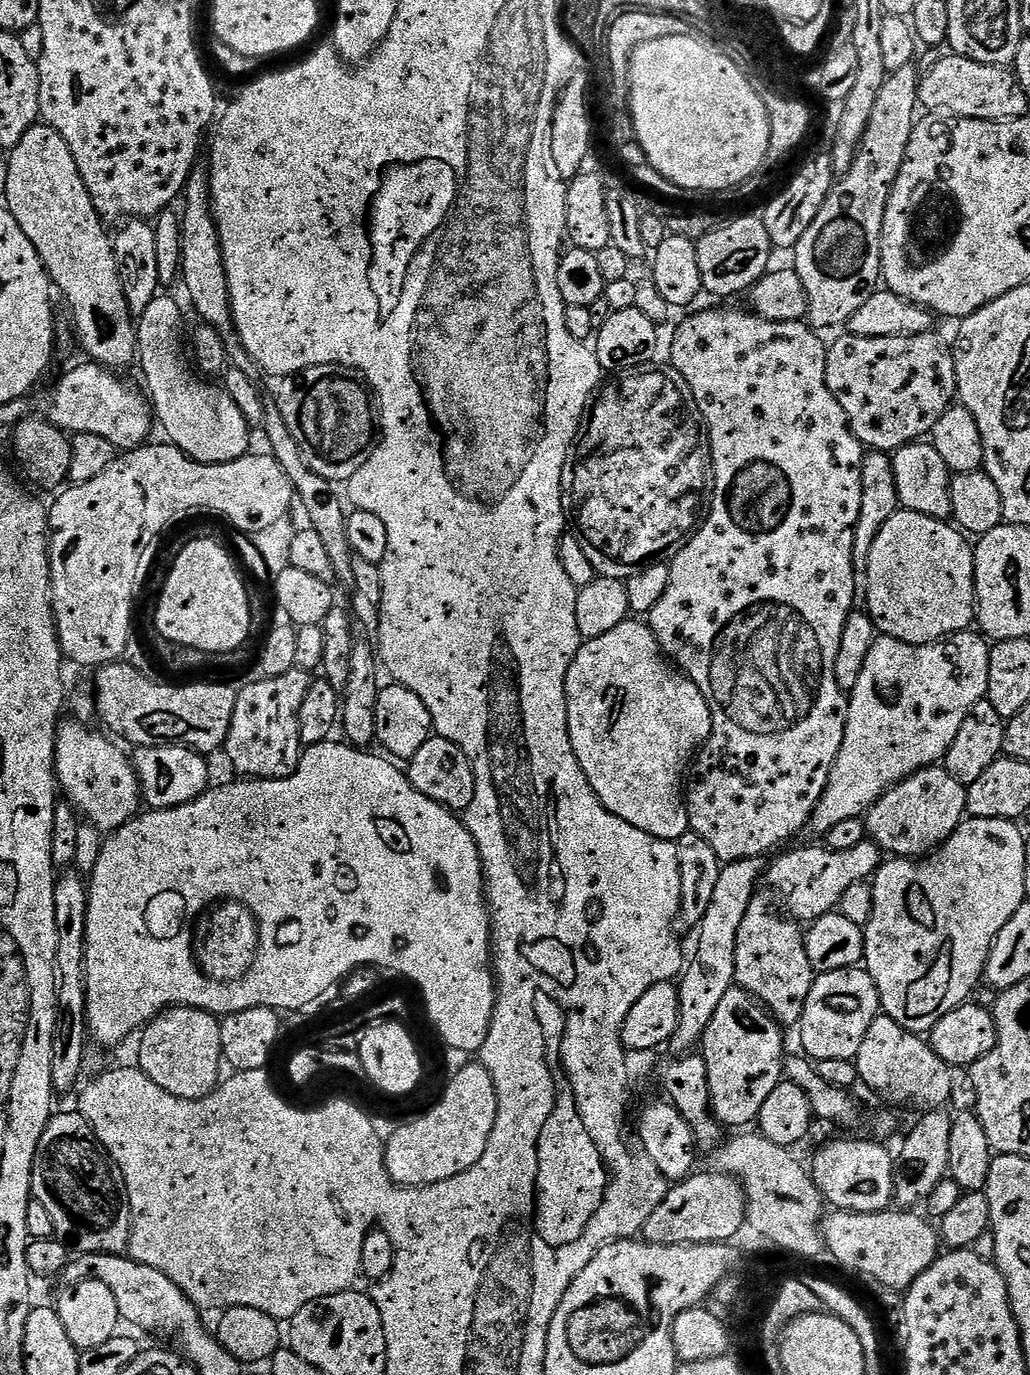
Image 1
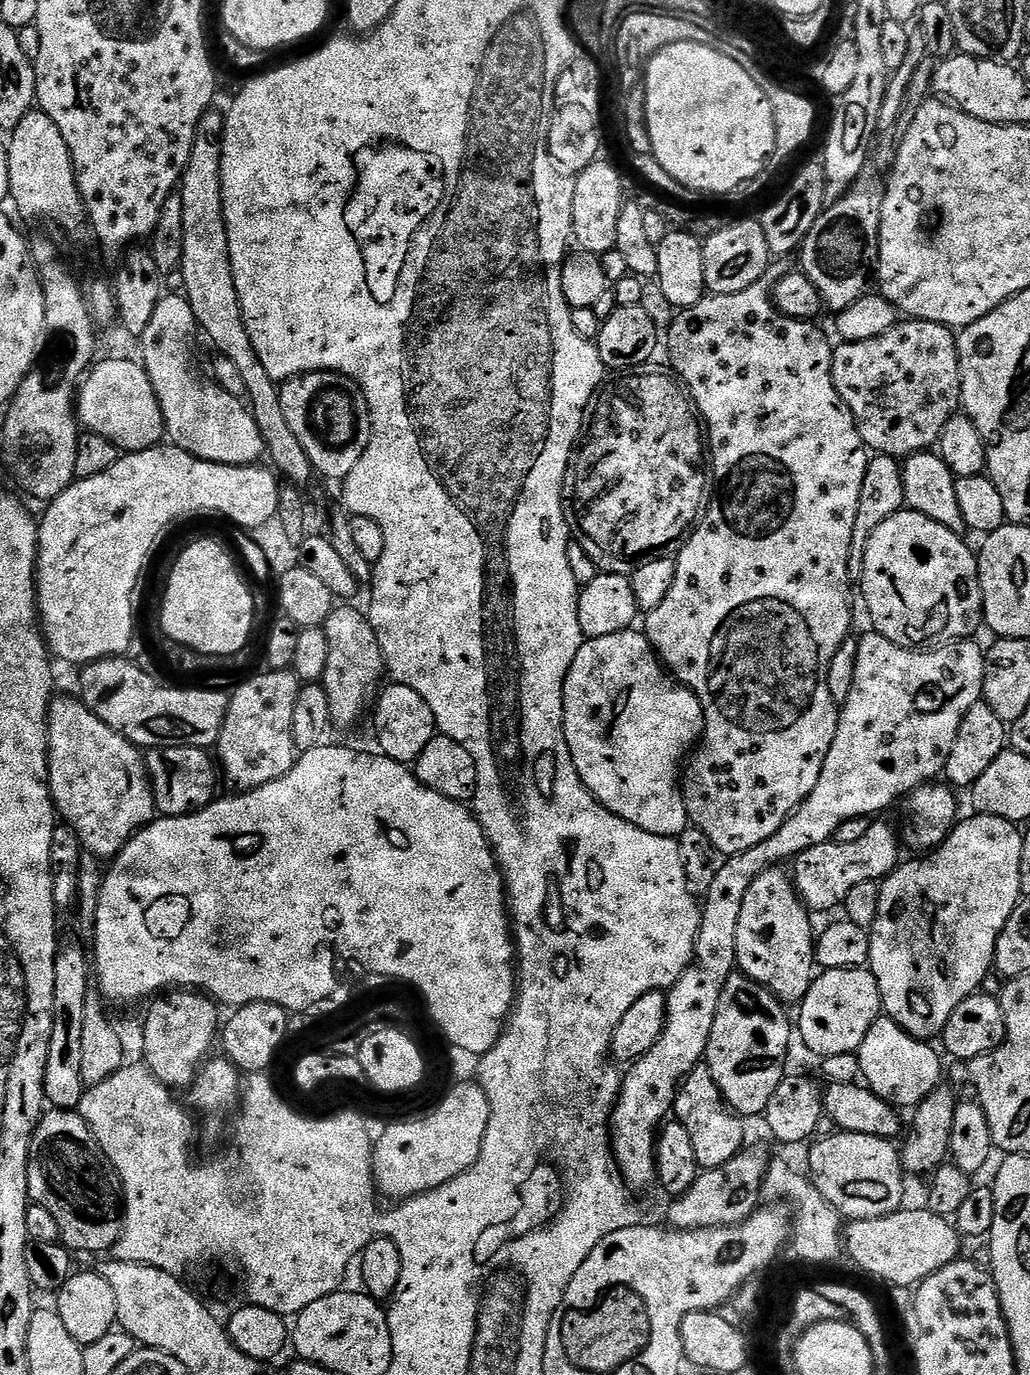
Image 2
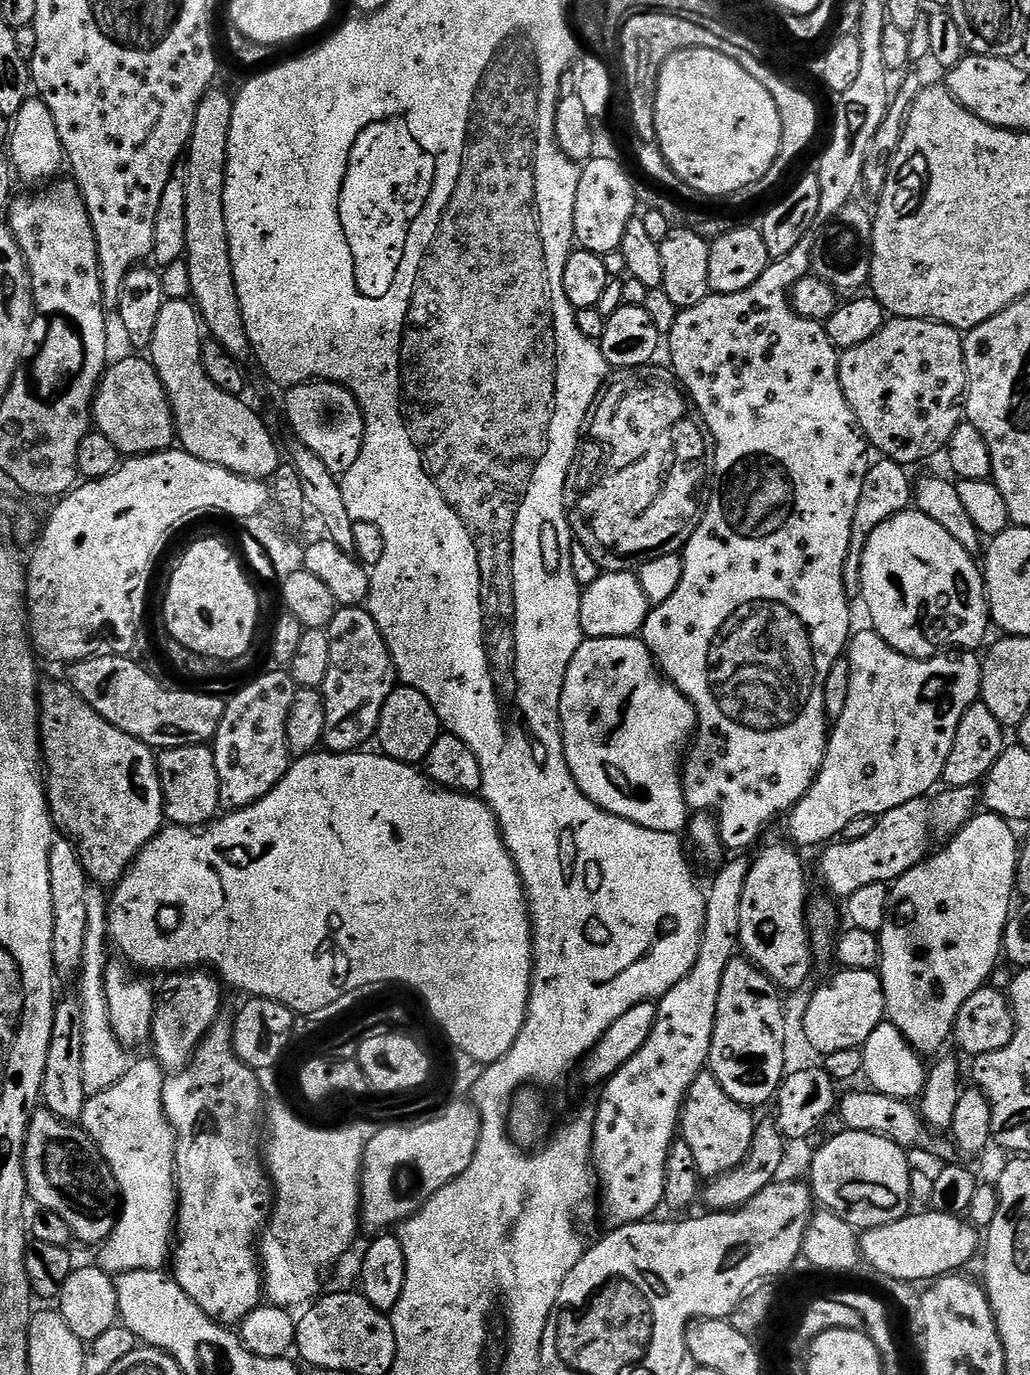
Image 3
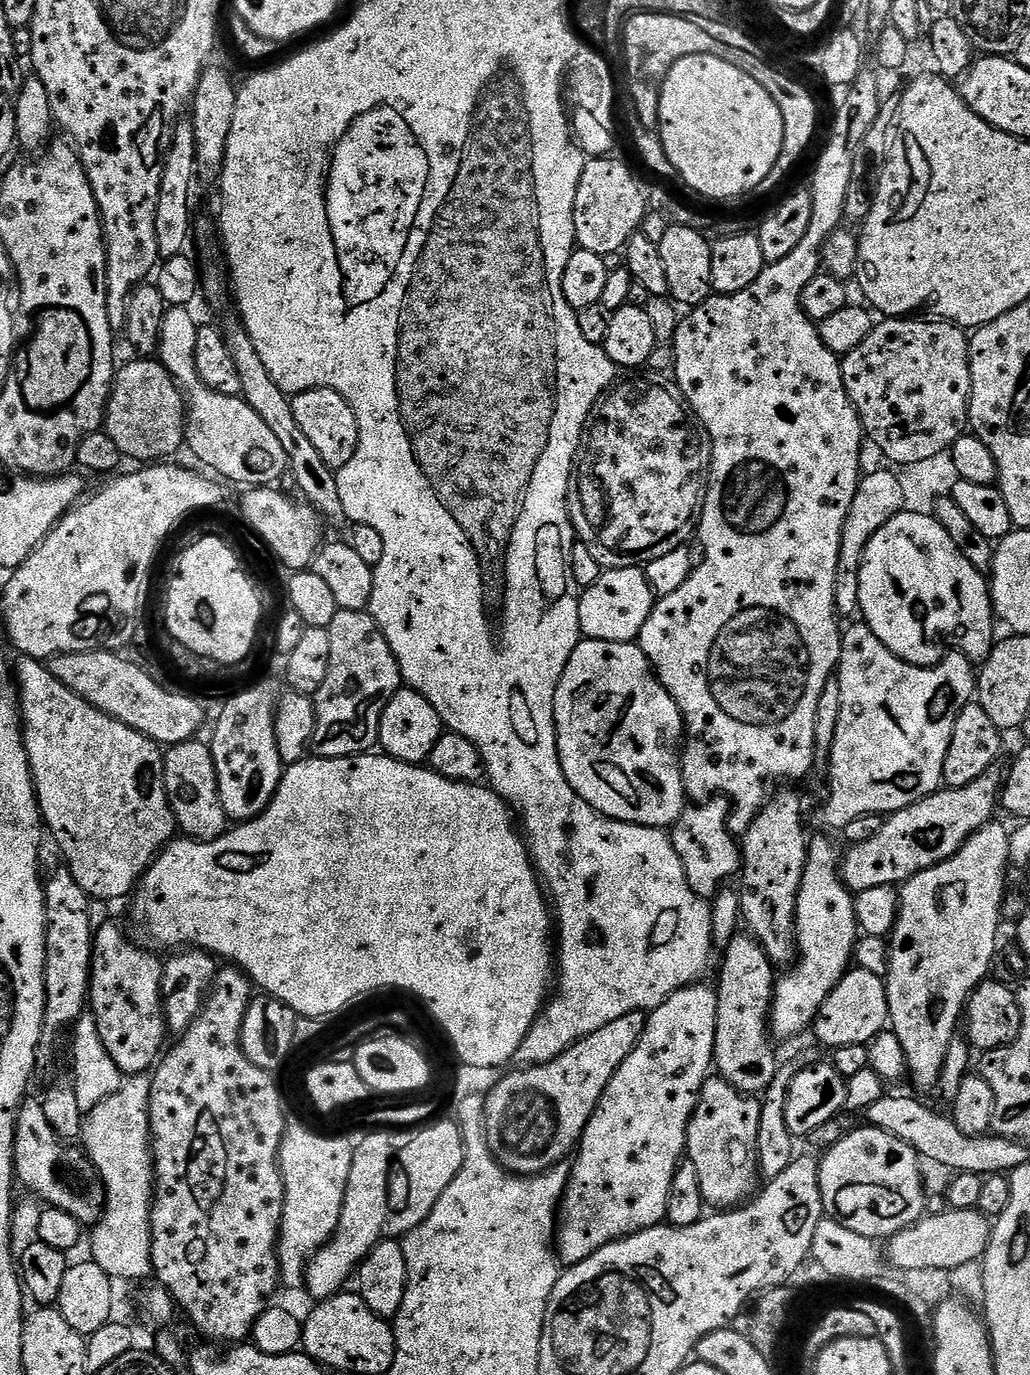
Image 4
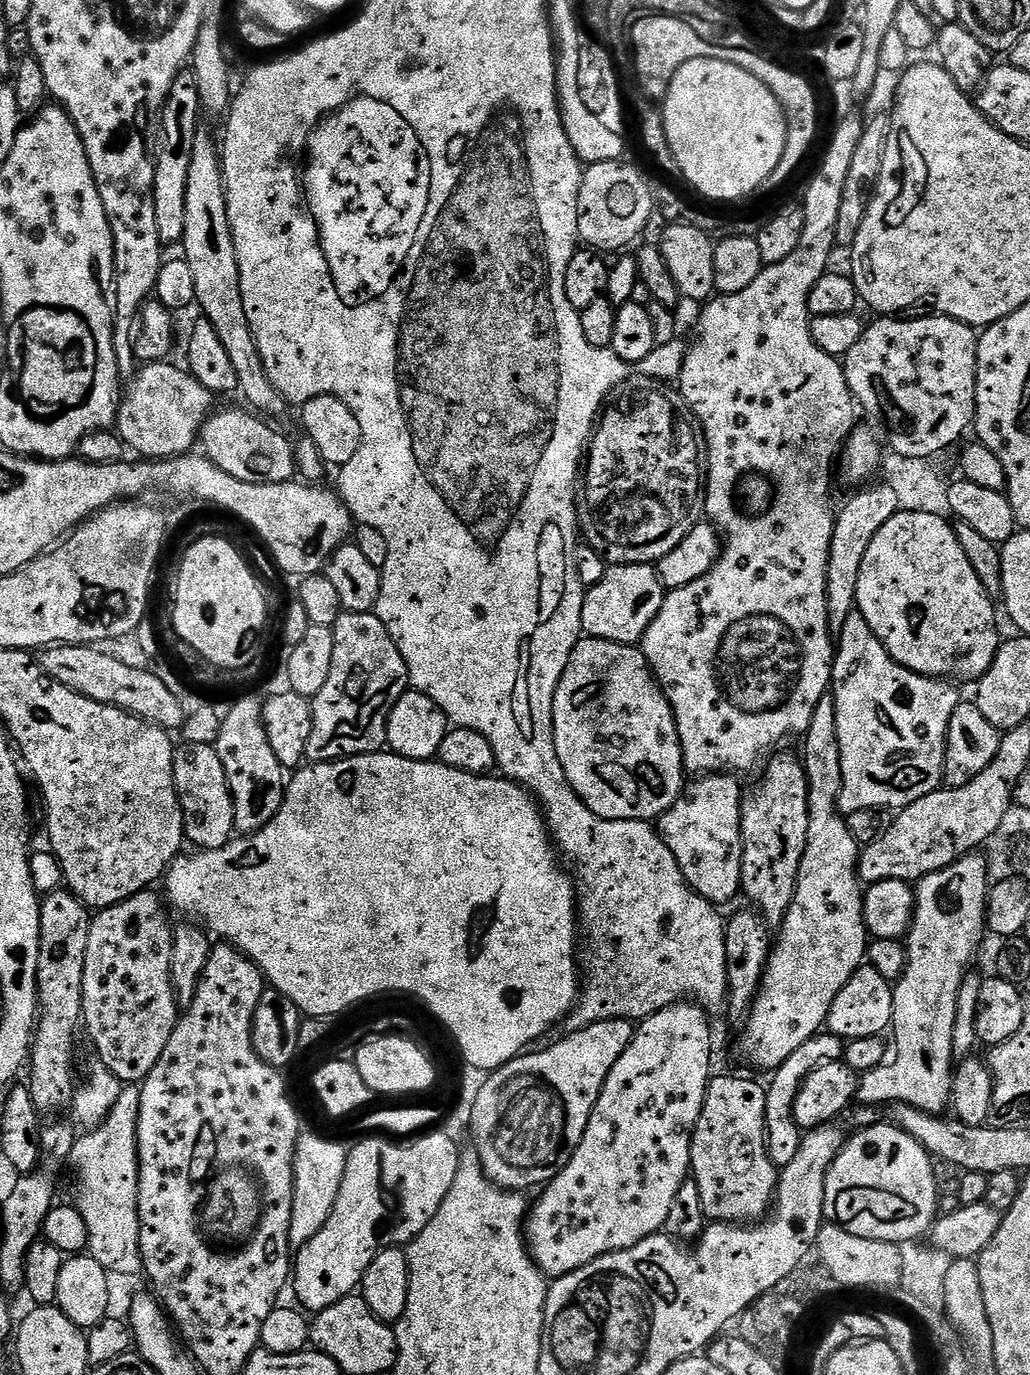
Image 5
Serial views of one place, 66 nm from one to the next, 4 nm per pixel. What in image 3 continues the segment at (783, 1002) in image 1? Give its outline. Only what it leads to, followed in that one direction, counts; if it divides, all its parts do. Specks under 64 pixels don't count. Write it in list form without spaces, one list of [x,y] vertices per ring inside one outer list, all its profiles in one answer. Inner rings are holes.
[[[785,842],[785,844],[768,844],[764,848],[764,853],[755,861],[751,861],[748,868],[748,874],[746,876],[746,886],[742,890],[742,922],[740,923],[740,948],[743,955],[747,959],[751,960],[761,972],[764,972],[773,980],[776,987],[781,990],[787,990],[787,988],[800,988],[808,980],[808,975],[812,972],[812,959],[814,959],[814,953],[812,951],[812,937],[808,931],[808,921],[806,919],[808,910],[810,907],[810,899],[808,900],[808,876],[804,873],[804,860],[800,856],[801,853],[797,851],[791,843]]]

